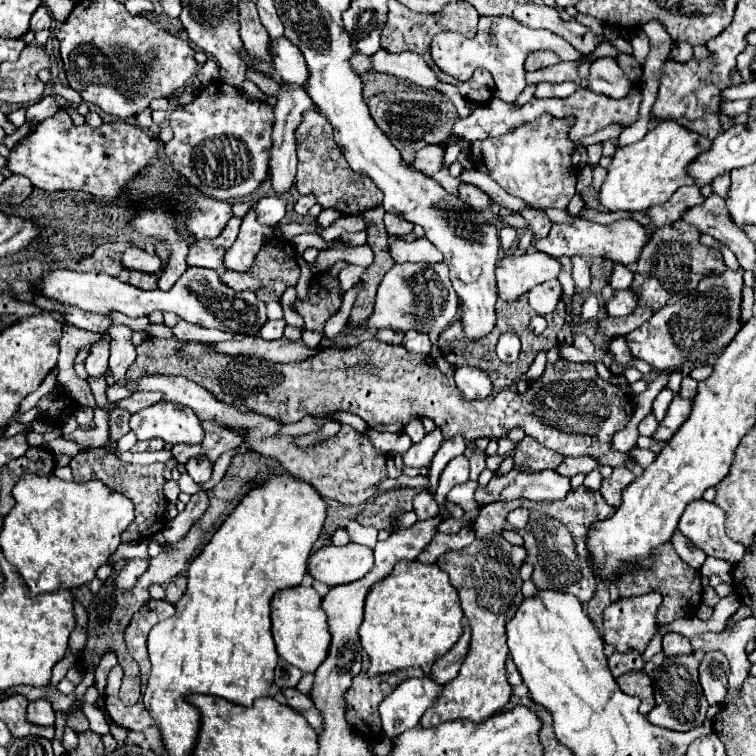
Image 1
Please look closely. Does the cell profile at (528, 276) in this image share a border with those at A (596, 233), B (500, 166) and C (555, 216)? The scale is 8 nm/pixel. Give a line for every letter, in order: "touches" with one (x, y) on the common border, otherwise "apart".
A: touches (544, 253)
B: apart
C: apart

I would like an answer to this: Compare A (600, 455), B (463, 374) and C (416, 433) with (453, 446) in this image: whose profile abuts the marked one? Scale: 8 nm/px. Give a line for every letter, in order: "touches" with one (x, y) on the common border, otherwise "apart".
A: touches (457, 435)
B: apart
C: apart

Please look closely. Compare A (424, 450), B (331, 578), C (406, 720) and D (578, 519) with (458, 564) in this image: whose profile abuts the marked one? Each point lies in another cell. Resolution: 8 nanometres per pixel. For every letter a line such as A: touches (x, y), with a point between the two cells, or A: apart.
A: apart
B: apart
C: touches (431, 706)
D: touches (488, 536)

